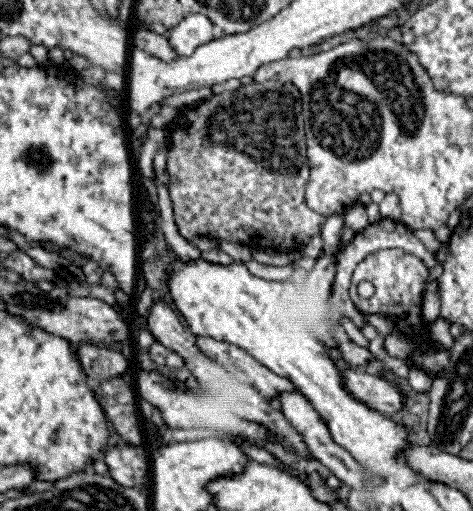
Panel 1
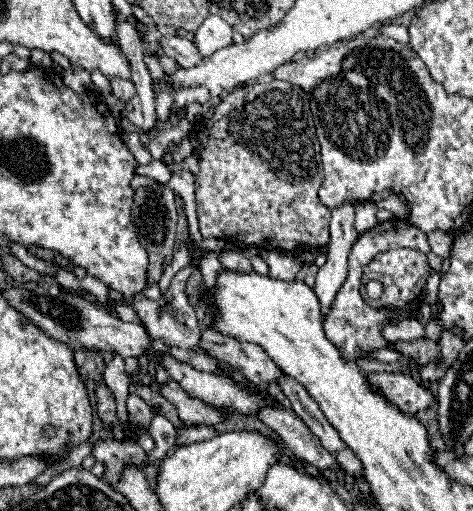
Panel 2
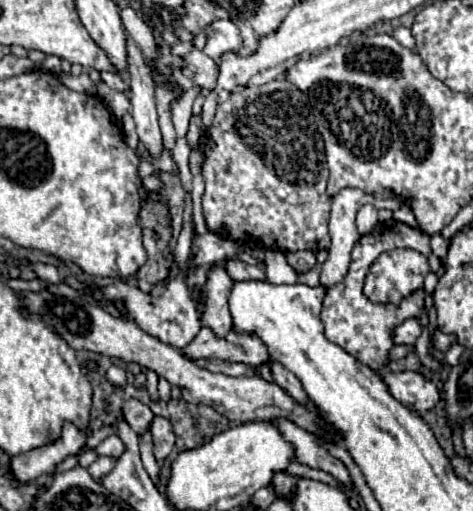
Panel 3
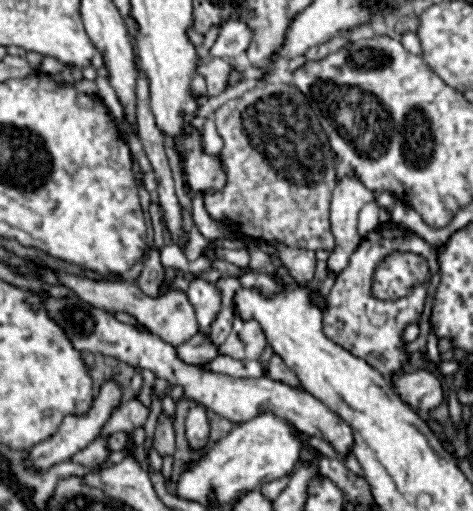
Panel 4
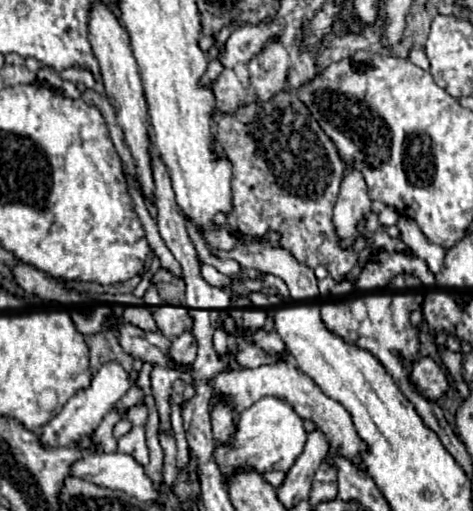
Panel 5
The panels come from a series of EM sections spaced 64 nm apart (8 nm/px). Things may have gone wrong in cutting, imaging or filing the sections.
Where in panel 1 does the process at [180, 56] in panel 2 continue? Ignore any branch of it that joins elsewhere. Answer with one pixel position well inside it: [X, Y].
[153, 43]

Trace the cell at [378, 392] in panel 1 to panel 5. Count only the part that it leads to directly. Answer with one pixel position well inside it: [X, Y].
[427, 376]

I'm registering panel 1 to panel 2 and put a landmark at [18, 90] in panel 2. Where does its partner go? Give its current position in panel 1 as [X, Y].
[31, 90]

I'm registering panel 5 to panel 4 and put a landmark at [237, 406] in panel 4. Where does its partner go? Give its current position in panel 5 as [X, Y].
[236, 396]

